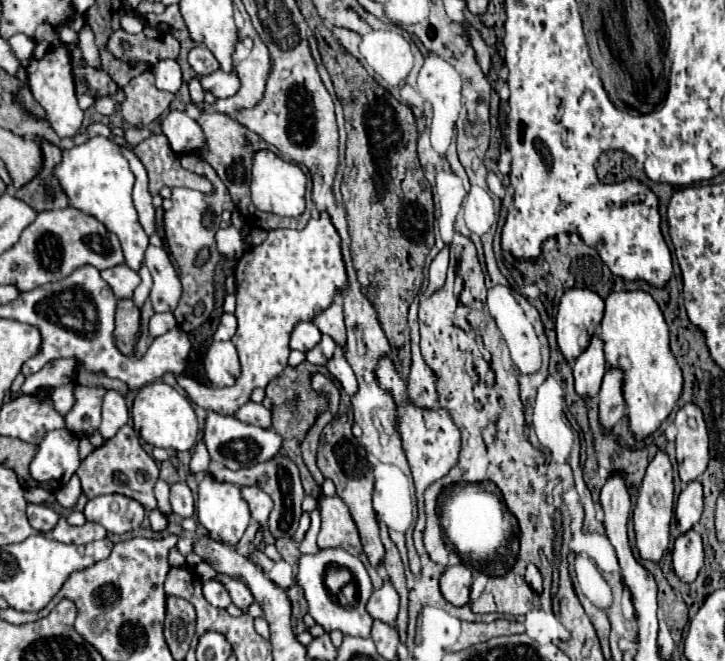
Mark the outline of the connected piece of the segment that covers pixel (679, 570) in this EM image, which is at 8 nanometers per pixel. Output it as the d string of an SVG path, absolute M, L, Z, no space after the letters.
M690 529L684 535L680 535L674 541L672 549L672 565L676 575L684 583L692 583L704 565L704 549L702 549L702 537Z

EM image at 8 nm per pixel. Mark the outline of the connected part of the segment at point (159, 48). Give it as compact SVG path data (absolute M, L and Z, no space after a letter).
M146 25L140 35L130 35L119 29L110 37L108 50L128 63L144 61L154 65L160 59L176 59L180 53L180 43L172 37L172 33Z

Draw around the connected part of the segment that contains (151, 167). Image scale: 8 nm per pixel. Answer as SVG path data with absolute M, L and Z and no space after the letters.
M162 133L150 135L146 141L136 145L134 153L148 171L148 185L152 195L160 193L162 187L190 187L202 193L214 191L206 177L198 177L180 167L180 157L170 149L170 143Z

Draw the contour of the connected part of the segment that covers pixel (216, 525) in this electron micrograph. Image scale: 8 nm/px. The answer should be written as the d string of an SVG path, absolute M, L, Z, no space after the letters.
M208 471L198 475L198 501L196 501L198 521L208 529L214 531L224 543L238 543L242 533L246 531L250 523L250 511L248 503L244 503L240 495L240 487L234 483L220 483L216 481Z

